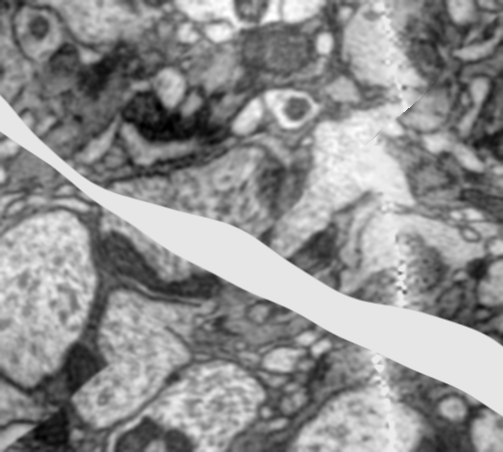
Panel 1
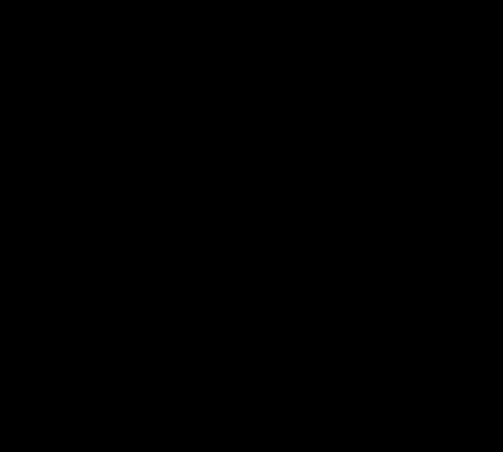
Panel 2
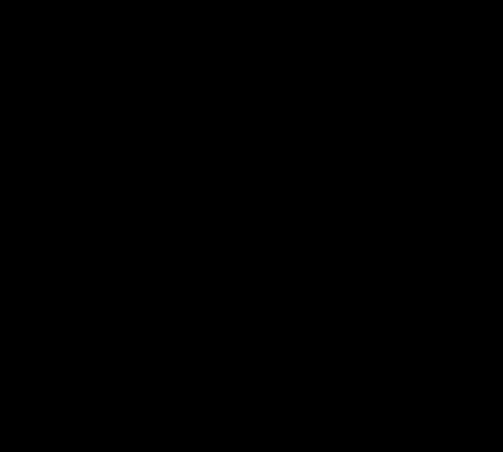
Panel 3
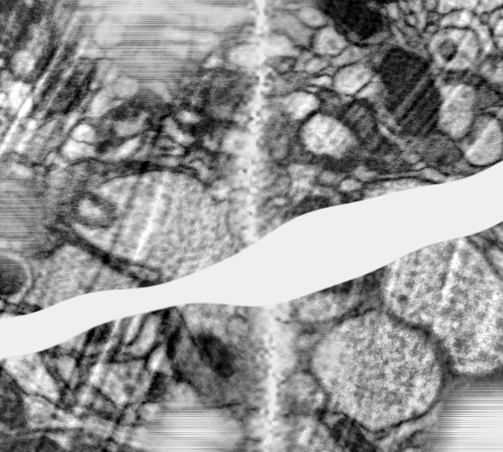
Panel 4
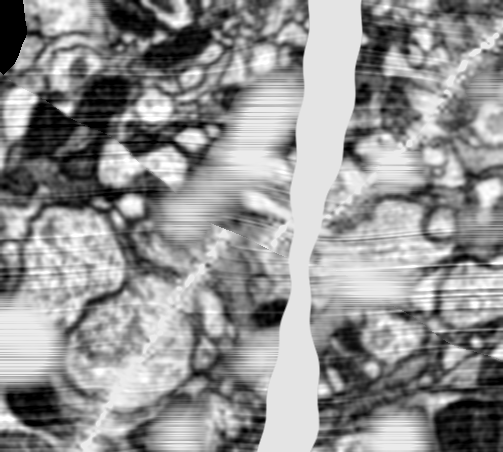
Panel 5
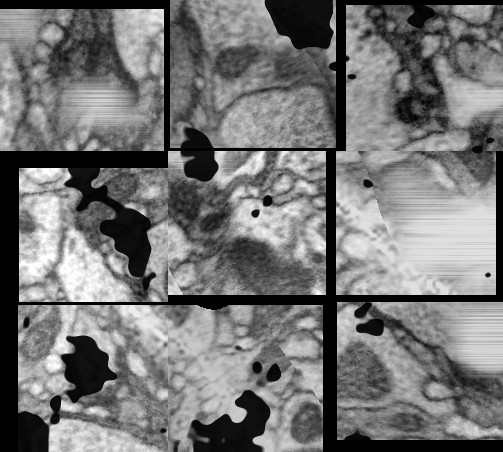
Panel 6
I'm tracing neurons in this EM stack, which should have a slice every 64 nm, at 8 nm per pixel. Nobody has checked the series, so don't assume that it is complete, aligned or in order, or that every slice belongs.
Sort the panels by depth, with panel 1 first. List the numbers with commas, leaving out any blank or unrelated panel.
1, 6, 4, 5

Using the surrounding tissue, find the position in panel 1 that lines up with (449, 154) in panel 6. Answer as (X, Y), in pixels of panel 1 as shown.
(118, 83)

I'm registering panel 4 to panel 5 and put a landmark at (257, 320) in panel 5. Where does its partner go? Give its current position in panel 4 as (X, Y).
(246, 374)

